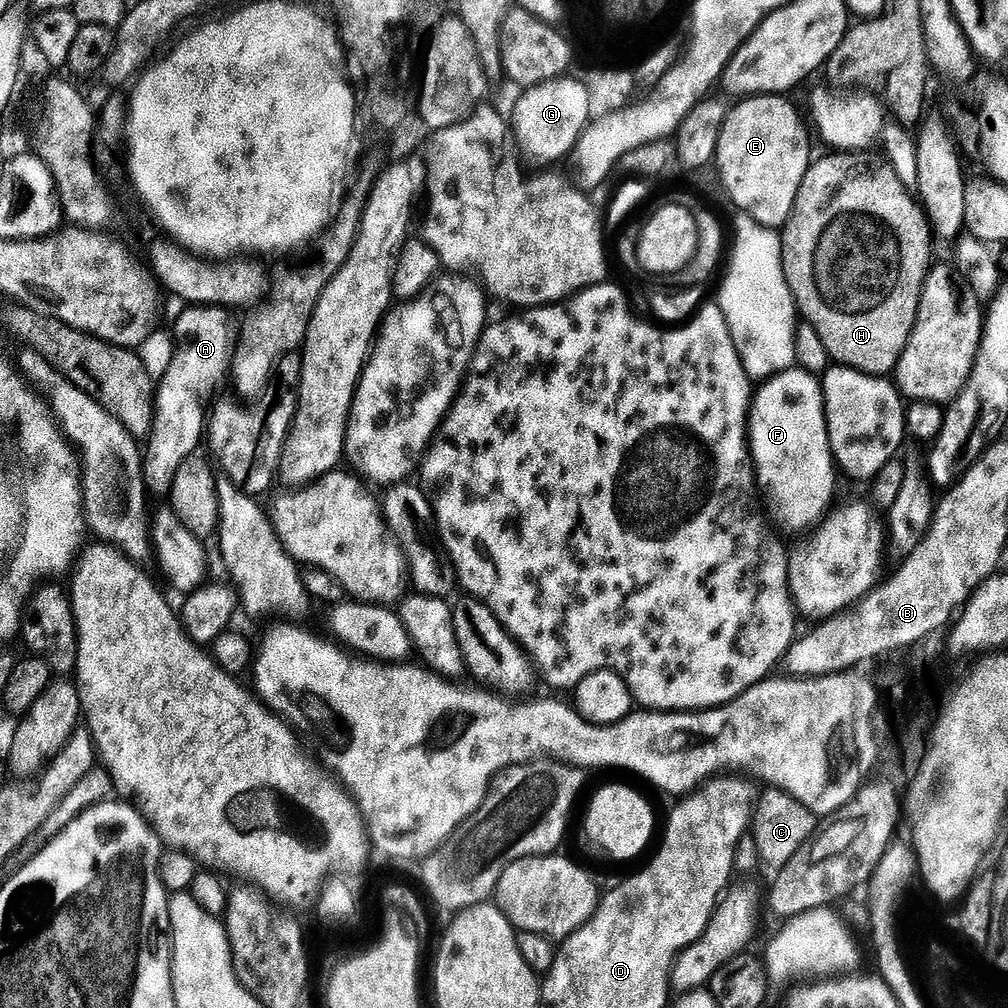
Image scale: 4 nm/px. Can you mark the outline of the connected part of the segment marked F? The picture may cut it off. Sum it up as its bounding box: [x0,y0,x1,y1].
[749,366,838,533]

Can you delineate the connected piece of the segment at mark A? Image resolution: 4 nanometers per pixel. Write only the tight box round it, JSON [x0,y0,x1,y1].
[143,305,234,497]

